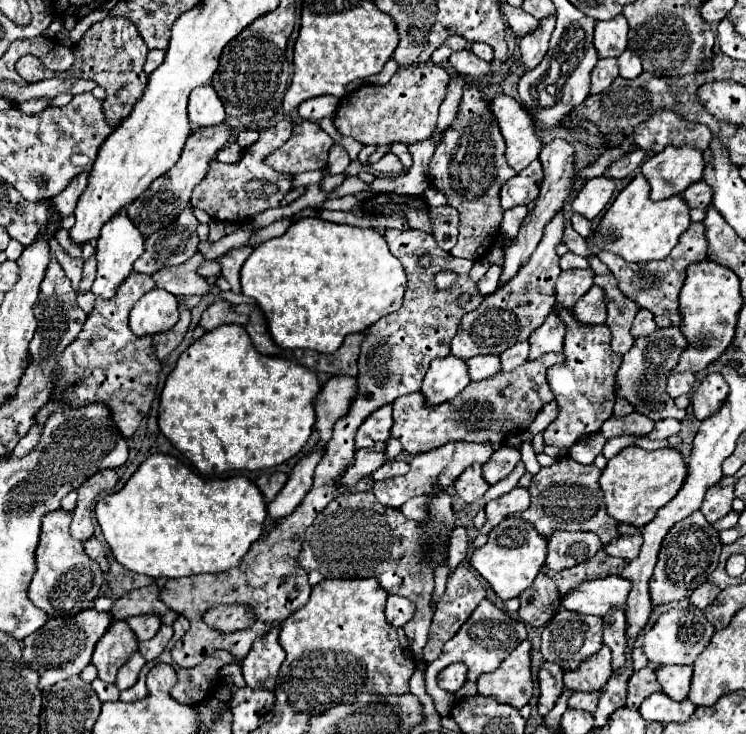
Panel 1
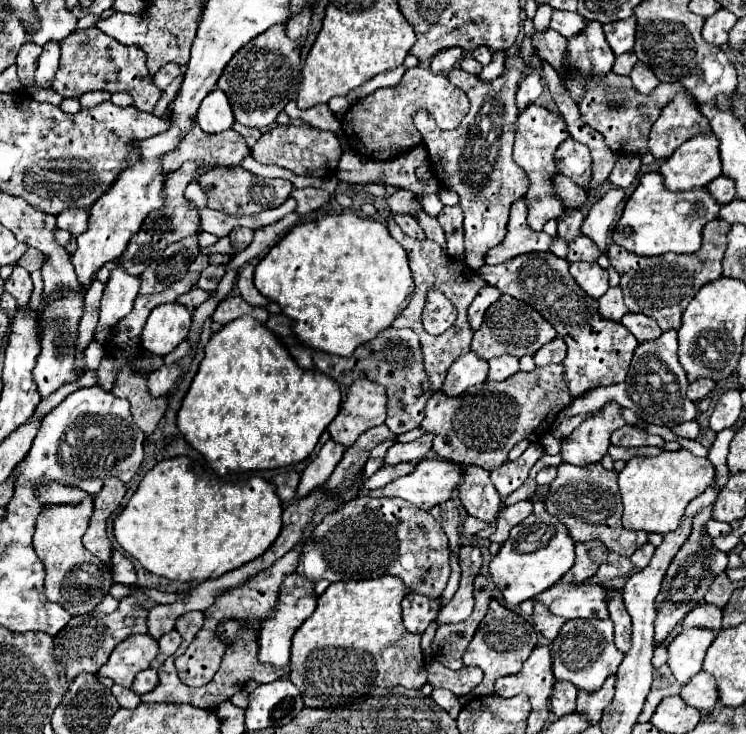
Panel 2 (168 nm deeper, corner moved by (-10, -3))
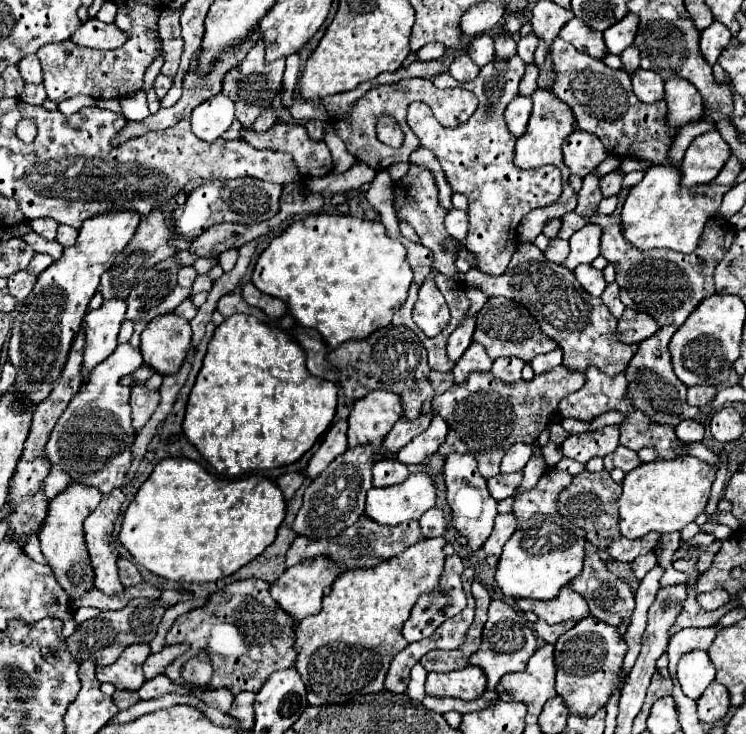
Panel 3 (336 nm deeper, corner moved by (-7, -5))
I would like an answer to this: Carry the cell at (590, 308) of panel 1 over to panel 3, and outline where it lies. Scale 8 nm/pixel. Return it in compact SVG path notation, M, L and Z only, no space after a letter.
M613 281L613 283L607 283L607 289L603 291L601 299L603 299L603 303L609 307L609 311L613 313L613 317L619 319L621 313L625 311L625 305L623 305L621 299L619 299L619 285L617 285L615 281Z

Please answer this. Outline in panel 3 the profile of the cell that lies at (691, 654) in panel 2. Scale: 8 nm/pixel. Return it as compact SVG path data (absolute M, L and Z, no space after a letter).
M691 651L683 655L677 667L677 679L683 693L697 701L703 695L705 687L709 687L709 683L715 679L715 667L707 651Z

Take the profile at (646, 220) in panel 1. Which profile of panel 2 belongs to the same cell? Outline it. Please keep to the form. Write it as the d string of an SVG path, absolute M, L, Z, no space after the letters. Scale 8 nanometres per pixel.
M646 173L640 177L640 183L632 197L628 199L624 213L614 227L612 241L624 247L630 253L652 257L672 253L694 253L700 249L700 233L702 227L716 219L720 205L712 199L712 195L702 187L684 193L672 193L664 187L664 179L660 173Z

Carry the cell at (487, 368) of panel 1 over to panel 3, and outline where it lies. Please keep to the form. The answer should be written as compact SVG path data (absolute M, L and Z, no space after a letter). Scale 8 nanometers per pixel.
M497 359L493 363L491 373L505 383L515 383L515 381L521 381L523 367L525 367L525 361L521 359Z

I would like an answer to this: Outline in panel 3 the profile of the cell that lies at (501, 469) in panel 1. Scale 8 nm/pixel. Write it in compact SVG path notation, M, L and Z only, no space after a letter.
M499 473L493 479L487 479L487 489L495 501L503 501L503 499L513 497L517 493L521 479L523 479L523 473L509 473L509 475Z

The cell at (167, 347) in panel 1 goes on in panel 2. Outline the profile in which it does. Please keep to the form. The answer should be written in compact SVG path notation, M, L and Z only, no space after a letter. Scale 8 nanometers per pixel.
M172 363L172 365L162 365L160 369L156 369L154 373L148 375L148 389L154 397L158 395L166 395L168 391L174 389L176 379L182 375L182 367L180 363Z

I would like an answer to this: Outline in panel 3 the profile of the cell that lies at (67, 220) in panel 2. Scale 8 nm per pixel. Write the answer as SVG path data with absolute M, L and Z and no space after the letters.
M59 225L57 237L55 237L57 243L61 243L63 247L69 247L69 245L75 243L75 239L77 239L77 229L73 229L69 225Z

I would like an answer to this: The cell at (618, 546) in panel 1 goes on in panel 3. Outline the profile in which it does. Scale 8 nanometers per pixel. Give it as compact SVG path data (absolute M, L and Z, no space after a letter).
M651 551L651 553L647 553L647 555L639 557L639 559L635 559L631 565L633 565L635 577L641 581L653 567L657 567L657 555Z

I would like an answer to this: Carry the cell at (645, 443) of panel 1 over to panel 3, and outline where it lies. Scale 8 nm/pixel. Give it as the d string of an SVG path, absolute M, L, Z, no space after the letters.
M617 447L617 451L613 451L613 453L609 453L605 459L603 459L603 465L605 465L605 469L607 471L613 471L613 469L623 469L625 473L629 473L631 469L635 469L637 465L639 465L641 461L637 459L637 453L635 451L631 451L631 449L627 449L627 447Z

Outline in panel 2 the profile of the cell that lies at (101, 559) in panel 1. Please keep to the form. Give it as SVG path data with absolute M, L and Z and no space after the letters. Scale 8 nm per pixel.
M112 551L112 573L114 573L116 583L122 583L122 585L134 585L136 583L134 565L120 551Z

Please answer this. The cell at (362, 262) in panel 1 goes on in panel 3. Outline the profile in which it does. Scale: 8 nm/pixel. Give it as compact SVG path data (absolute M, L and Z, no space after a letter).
M309 215L289 225L271 241L259 255L251 281L259 291L283 299L289 305L289 313L303 327L317 329L325 343L331 349L337 349L337 345L349 339L369 337L373 331L391 323L393 315L407 299L413 271L405 259L403 243L389 239L383 223L351 215Z

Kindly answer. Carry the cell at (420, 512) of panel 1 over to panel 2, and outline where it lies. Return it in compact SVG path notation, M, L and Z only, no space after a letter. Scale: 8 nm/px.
M444 501L436 507L430 509L430 515L440 523L440 527L444 529L444 533L448 535L450 539L450 549L452 549L452 555L458 557L460 553L460 547L462 547L462 535L460 535L460 513L458 513L458 507L454 505L454 501Z

